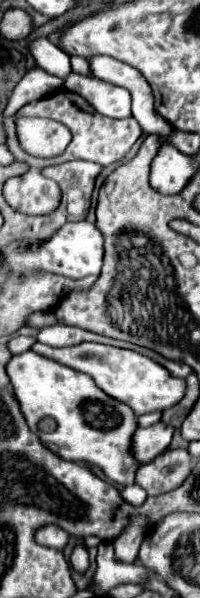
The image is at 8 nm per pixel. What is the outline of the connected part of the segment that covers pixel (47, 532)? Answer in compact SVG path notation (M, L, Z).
M47 525L47 527L41 527L41 529L37 531L35 541L37 541L39 545L53 547L53 549L59 549L59 551L61 551L61 549L67 545L69 535L67 535L61 527L57 527L57 525Z

